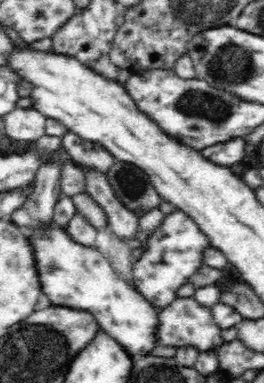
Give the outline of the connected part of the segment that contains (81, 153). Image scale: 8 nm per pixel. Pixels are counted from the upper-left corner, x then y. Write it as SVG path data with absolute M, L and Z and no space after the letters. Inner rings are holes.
M65 135L62 137L61 149L79 167L92 166L93 169L97 169L100 173L107 173L116 160L109 150L102 145L66 145Z

